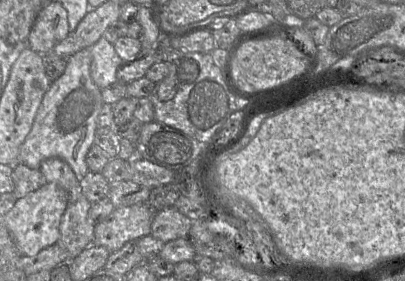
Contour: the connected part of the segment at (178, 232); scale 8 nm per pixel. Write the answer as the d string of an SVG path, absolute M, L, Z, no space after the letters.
M175 207L156 212L151 226L151 235L167 243L188 236L193 221Z

